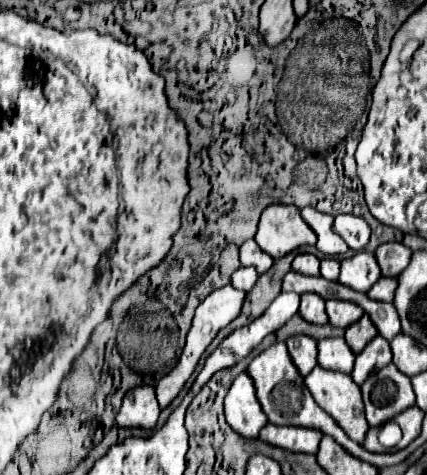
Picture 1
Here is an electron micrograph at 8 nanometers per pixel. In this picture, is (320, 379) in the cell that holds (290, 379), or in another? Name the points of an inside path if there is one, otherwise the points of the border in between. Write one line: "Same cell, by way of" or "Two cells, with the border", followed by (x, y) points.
Two cells, with the border (304, 377), (304, 386), (311, 392), (316, 404), (342, 428), (350, 440)

